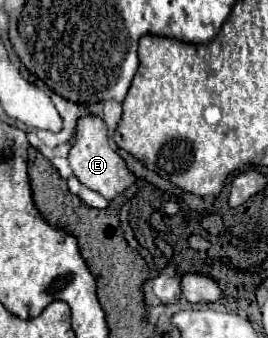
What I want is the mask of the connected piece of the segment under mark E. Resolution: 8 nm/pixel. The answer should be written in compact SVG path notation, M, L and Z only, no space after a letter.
M86 116L78 122L76 128L76 142L72 144L72 150L68 154L70 160L70 168L74 172L74 176L90 190L102 194L106 200L114 200L120 192L124 192L126 188L130 188L136 178L134 174L126 168L126 162L120 158L120 154L110 146L110 134L108 134L108 126L104 124L102 118L96 116Z

